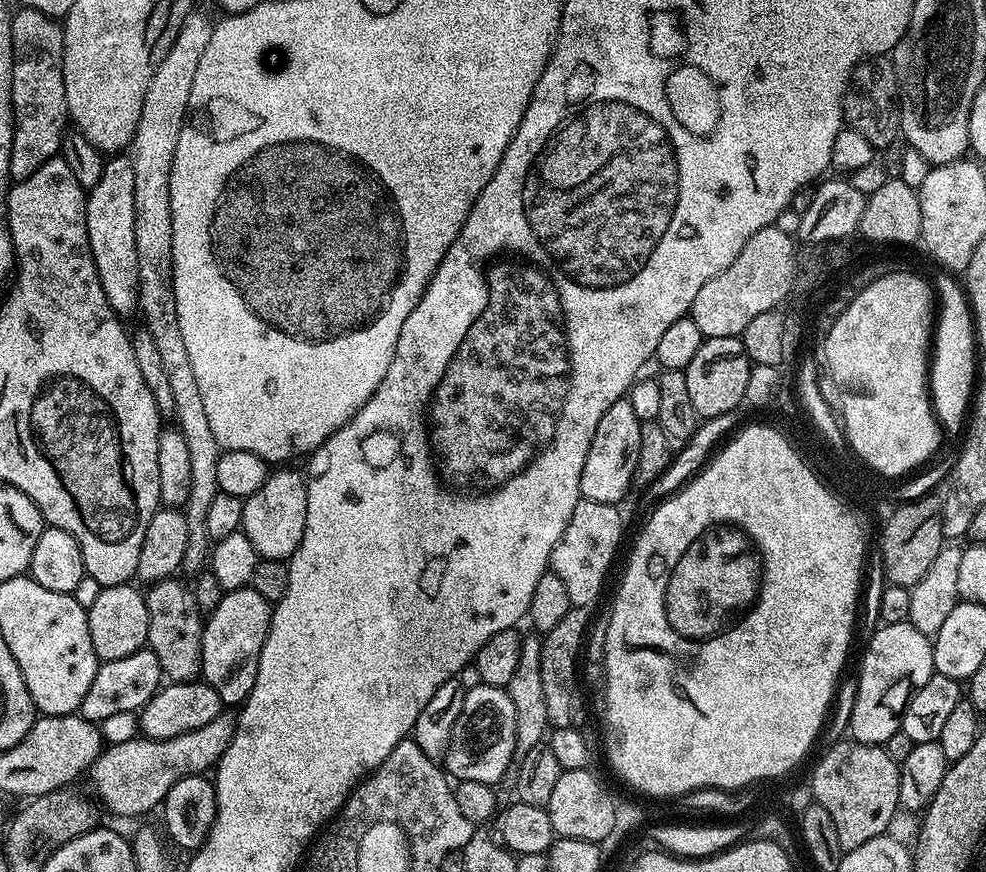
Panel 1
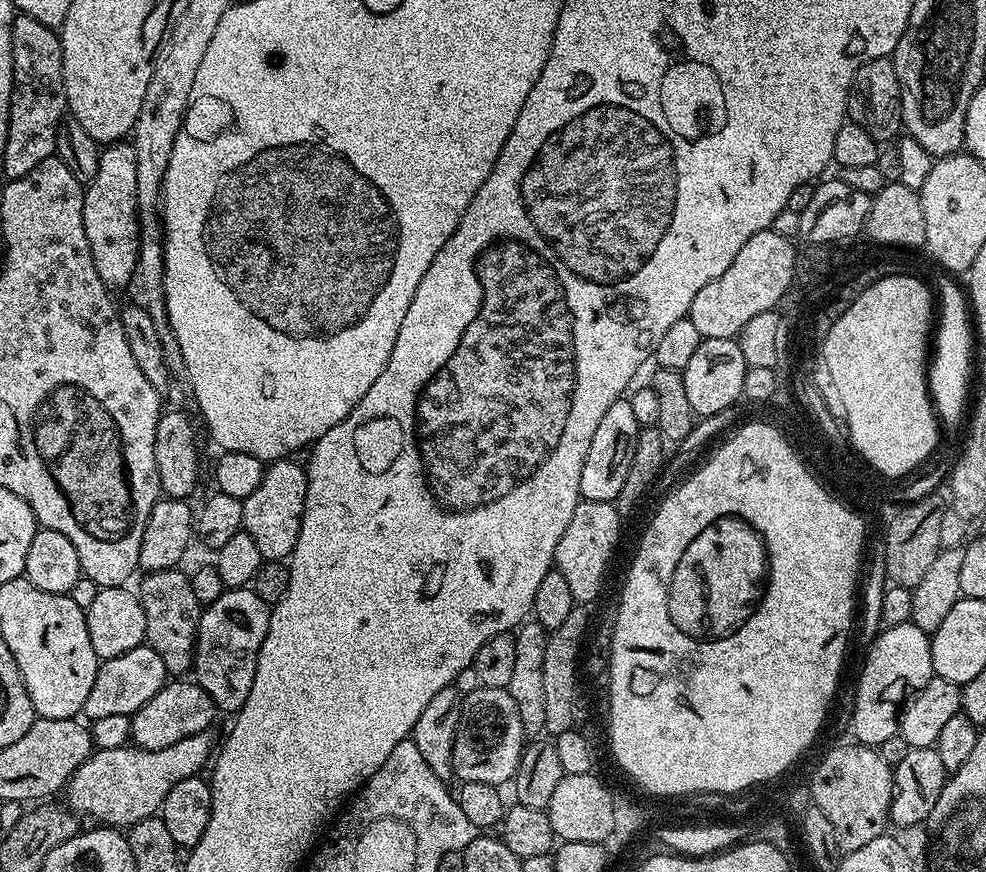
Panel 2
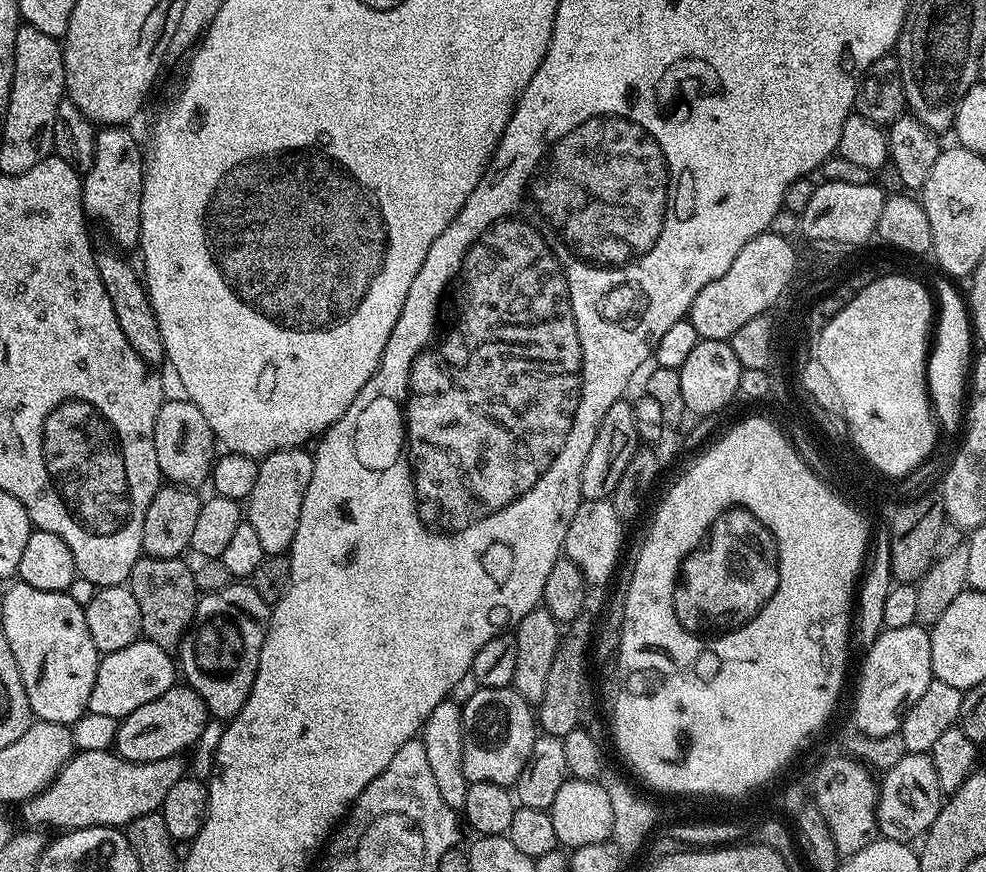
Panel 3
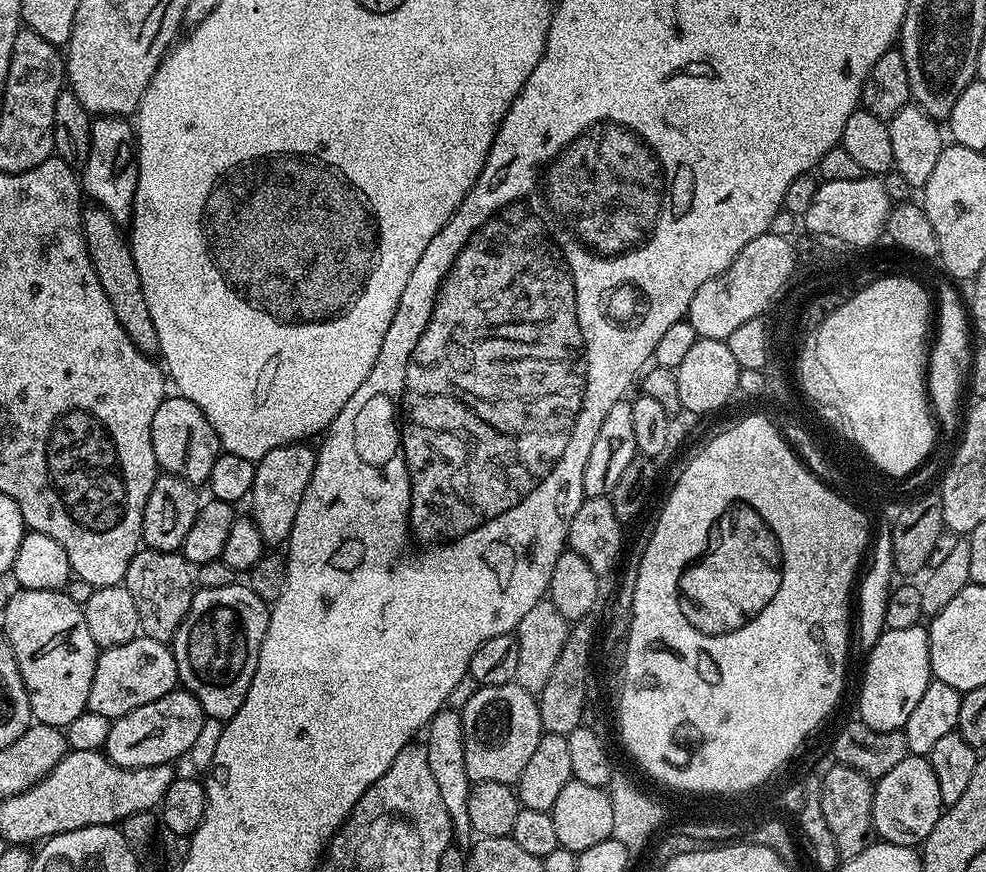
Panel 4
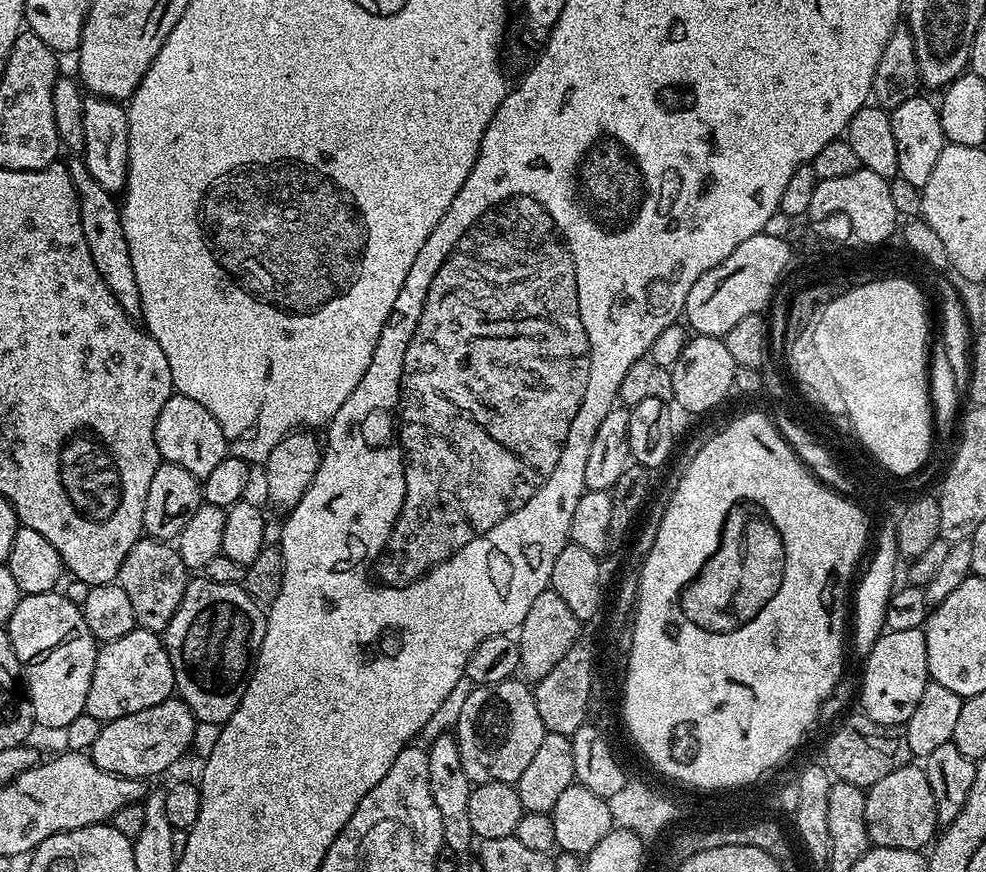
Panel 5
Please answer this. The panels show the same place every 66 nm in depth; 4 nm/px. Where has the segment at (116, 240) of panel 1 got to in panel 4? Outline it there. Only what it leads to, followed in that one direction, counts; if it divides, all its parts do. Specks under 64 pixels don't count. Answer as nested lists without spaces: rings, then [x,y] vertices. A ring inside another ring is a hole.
[[[96,116],[90,130],[90,154],[82,166],[82,192],[110,218],[127,225],[132,219],[134,196],[138,190],[136,138],[133,125],[122,116]],[[84,172],[84,176],[83,176]]]

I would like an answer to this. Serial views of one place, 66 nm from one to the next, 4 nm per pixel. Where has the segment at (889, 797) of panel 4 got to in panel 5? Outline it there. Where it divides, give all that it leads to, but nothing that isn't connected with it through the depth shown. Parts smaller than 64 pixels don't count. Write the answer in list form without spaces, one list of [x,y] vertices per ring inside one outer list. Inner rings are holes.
[[[919,763],[902,766],[902,770],[886,774],[882,782],[874,782],[874,786],[867,789],[864,801],[866,830],[869,841],[875,847],[914,852],[927,849],[933,843],[938,832],[934,793],[930,790],[930,782],[926,782],[926,774]]]

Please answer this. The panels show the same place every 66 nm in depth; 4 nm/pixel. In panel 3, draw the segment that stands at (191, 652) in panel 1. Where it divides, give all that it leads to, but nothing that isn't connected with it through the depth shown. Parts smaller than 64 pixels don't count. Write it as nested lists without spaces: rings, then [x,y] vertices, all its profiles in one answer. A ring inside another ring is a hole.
[[[141,555],[140,560],[134,566],[130,577],[130,587],[134,598],[140,607],[140,631],[150,642],[169,650],[180,647],[185,632],[192,627],[192,619],[196,616],[196,602],[198,593],[194,582],[194,571],[191,567],[184,565],[183,559],[177,558],[154,558],[153,556]]]

